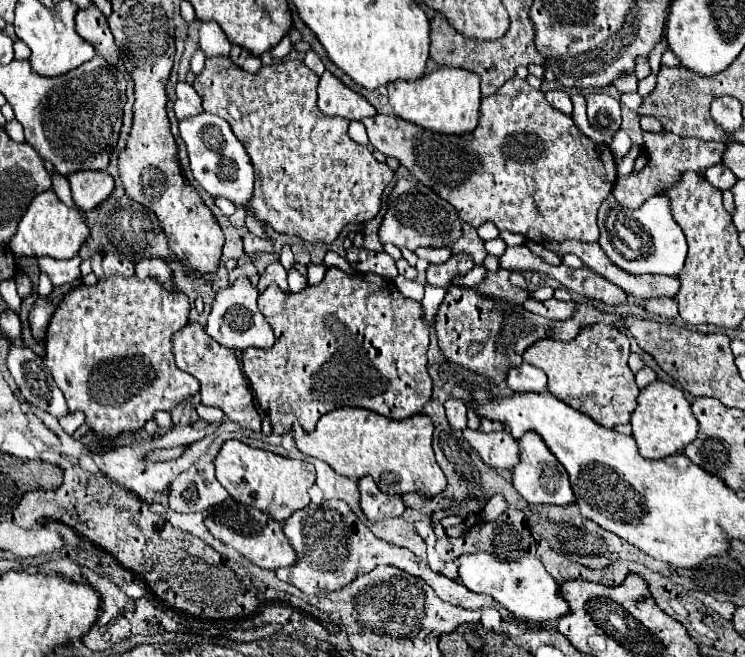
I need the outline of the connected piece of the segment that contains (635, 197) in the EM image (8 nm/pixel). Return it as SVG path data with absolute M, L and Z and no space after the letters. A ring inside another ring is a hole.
M644 132L644 150L646 150L646 166L630 176L622 176L614 184L614 198L618 200L620 206L626 208L638 208L642 202L648 198L662 194L668 186L678 184L678 178L682 178L684 172L694 170L700 178L704 178L704 172L716 164L722 162L722 154L728 148L728 140L722 142L704 142L704 140L694 140L694 138L680 138L672 132Z

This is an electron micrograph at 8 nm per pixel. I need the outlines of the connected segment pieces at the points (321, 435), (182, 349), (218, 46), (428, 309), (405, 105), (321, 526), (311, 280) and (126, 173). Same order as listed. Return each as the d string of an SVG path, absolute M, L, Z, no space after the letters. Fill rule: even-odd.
M338 408L324 414L314 432L304 432L300 424L294 424L292 428L298 450L324 460L336 474L354 480L370 474L386 494L416 492L426 498L446 488L446 476L434 458L432 432L434 424L426 414L414 414L406 420L390 420L362 408Z
M190 322L190 324L186 324L182 330L178 330L174 334L174 338L172 338L172 354L176 358L176 366L180 370L192 374L200 382L200 386L202 386L200 388L202 404L216 406L232 422L238 422L240 426L250 428L254 432L260 432L262 418L254 408L252 392L248 388L248 382L246 382L244 374L240 372L240 364L236 360L236 354L230 348L218 346L218 342L214 342L214 338L210 338L200 324Z
M202 22L200 26L200 48L206 56L228 56L230 42L216 22Z
M426 284L424 288L426 288L426 296L424 296L424 300L422 300L422 306L424 306L424 312L426 312L426 314L424 314L424 320L430 322L430 320L434 318L434 314L436 314L436 310L438 310L440 302L444 300L446 290L444 290L444 288L434 288L434 286L430 286L430 284Z
M442 66L416 82L394 80L388 84L388 96L396 116L432 132L466 134L472 132L480 120L480 78L468 70Z
M324 500L320 504L308 504L306 508L298 510L294 516L284 520L282 532L286 534L294 552L298 554L298 562L290 568L278 568L274 572L282 582L288 582L288 584L300 588L306 596L320 596L324 590L342 590L354 578L374 570L378 564L392 564L396 568L406 570L412 576L420 576L428 586L434 588L434 592L442 600L446 600L454 606L462 606L462 608L470 608L470 610L480 610L486 606L498 608L498 612L502 614L502 620L508 624L526 626L526 628L540 628L536 624L524 624L524 620L520 620L518 616L508 614L508 610L500 608L490 596L474 594L472 590L466 590L466 586L462 586L460 582L432 572L410 550L386 544L384 540L376 538L368 530L368 526L362 520L358 520L358 516L342 500Z
M308 264L308 284L318 284L324 278L326 266L324 264Z
M126 146L118 168L126 194L154 210L162 228L168 228L170 252L200 272L214 272L224 246L224 234L194 188L188 188L178 164L178 146Z

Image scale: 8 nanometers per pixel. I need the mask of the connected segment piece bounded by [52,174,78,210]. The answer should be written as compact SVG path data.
M54 174L54 176L52 176L52 190L58 194L58 198L60 198L66 206L72 206L74 210L78 210L78 206L74 206L72 192L70 192L70 184L68 184L68 178L66 178L66 176Z

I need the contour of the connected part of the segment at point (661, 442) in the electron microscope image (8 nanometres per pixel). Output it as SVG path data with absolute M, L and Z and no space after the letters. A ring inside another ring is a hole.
M656 380L648 384L644 390L640 390L638 406L630 416L630 424L640 454L652 460L666 458L674 452L682 452L686 444L690 444L698 434L698 420L694 418L690 410L690 402L686 400L684 392L662 380Z

